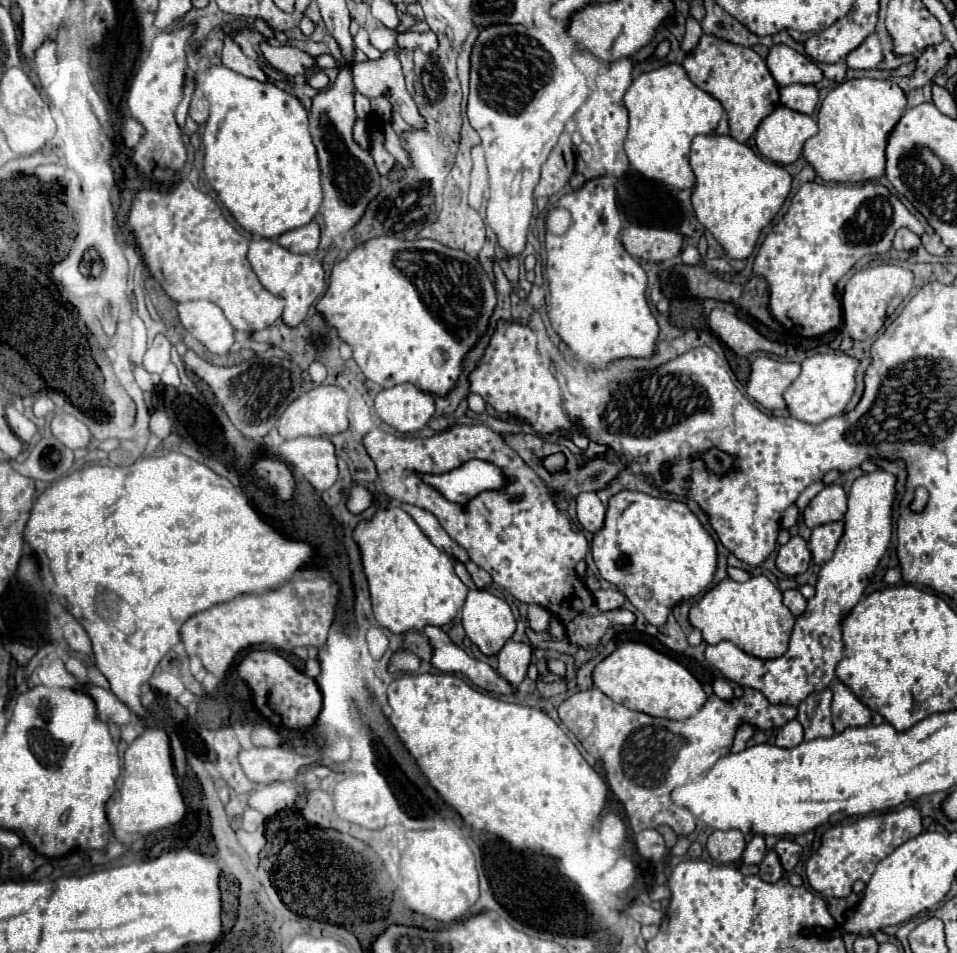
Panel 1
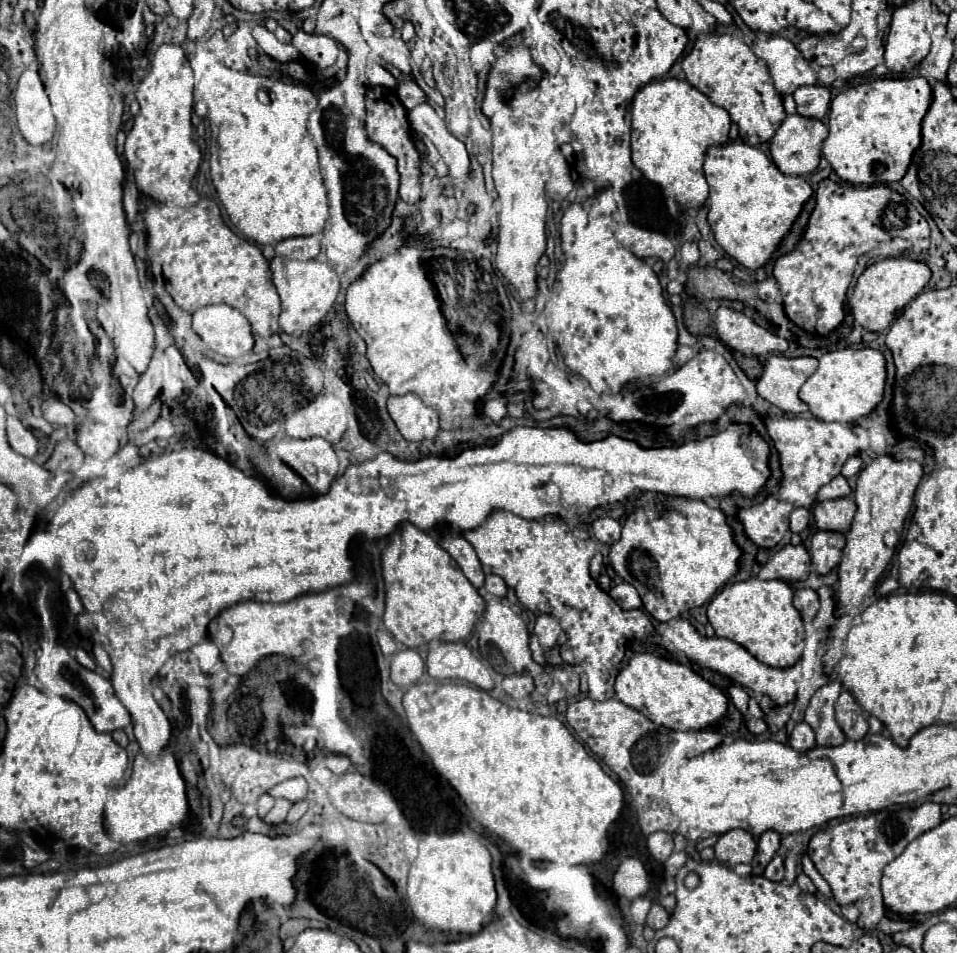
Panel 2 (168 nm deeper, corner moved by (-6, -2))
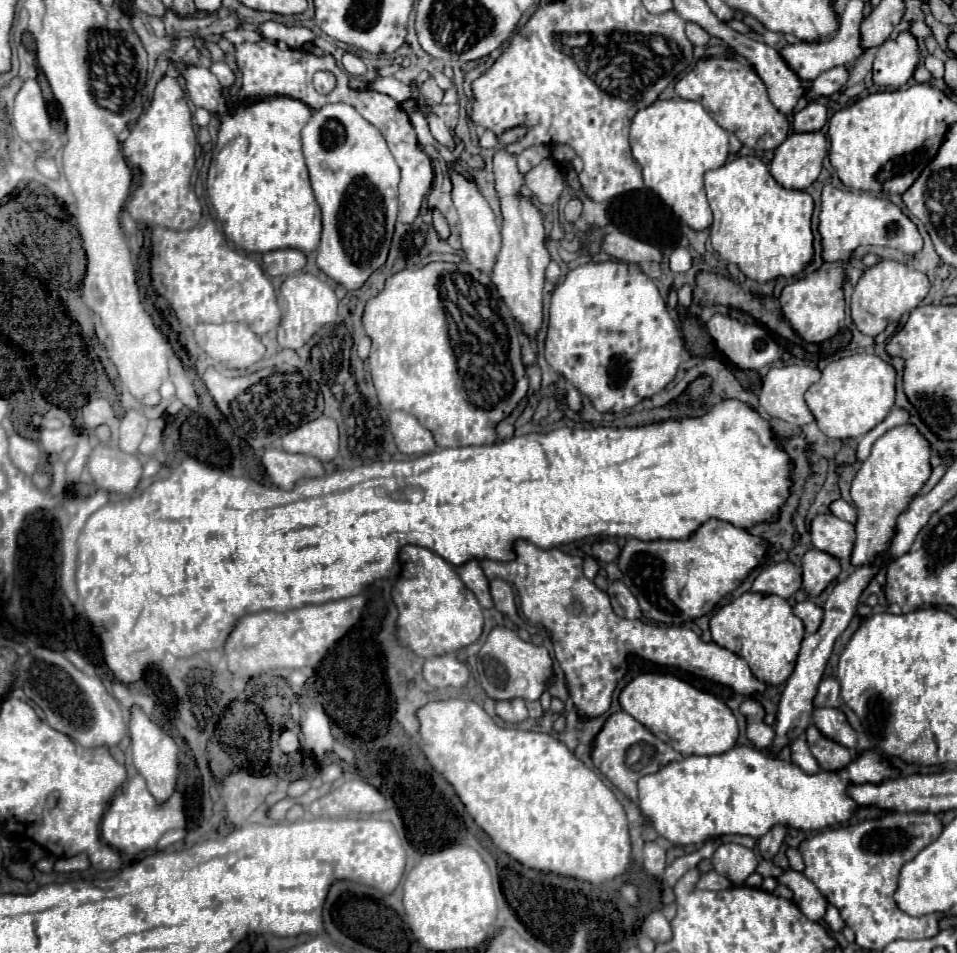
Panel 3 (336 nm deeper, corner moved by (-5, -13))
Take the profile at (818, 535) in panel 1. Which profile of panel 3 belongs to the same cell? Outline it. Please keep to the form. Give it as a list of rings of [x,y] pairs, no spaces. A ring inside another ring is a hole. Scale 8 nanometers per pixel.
[[[812,548],[802,556],[801,569],[802,588],[810,596],[818,596],[840,574],[840,562],[832,554]]]

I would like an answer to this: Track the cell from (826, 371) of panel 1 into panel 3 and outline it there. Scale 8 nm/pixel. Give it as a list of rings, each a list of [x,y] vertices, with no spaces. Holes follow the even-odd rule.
[[[852,354],[830,362],[816,384],[804,394],[806,406],[814,414],[818,428],[830,438],[860,438],[872,430],[878,422],[886,418],[894,406],[896,394],[896,372],[894,368],[878,356],[872,354]]]

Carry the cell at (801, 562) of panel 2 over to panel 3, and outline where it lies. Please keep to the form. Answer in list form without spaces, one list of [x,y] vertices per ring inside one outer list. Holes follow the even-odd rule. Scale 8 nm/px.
[[[786,560],[786,562],[768,564],[752,582],[752,592],[778,594],[782,598],[790,598],[801,586],[800,570],[790,560]]]

